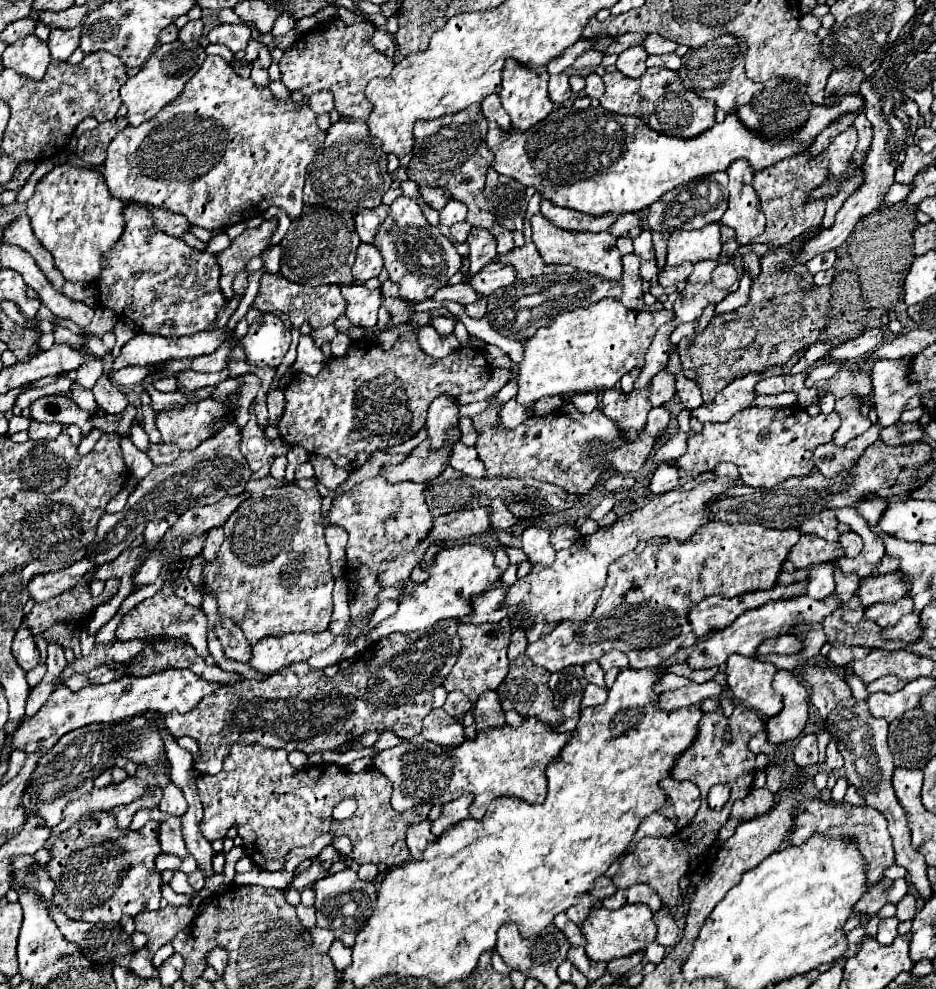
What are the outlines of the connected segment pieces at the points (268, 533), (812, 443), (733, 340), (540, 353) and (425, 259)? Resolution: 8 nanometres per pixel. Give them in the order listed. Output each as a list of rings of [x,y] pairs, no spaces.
[[[297,484],[269,488],[247,498],[223,528],[225,542],[217,552],[217,560],[205,562],[203,568],[203,586],[209,594],[215,594],[221,616],[233,620],[251,644],[257,644],[265,636],[277,636],[283,632],[323,632],[329,628],[335,580],[329,564],[325,528],[321,524],[321,494],[317,490],[301,490]]]
[[[801,406],[785,408],[745,408],[725,424],[705,424],[703,432],[693,432],[687,440],[689,450],[675,464],[697,476],[711,472],[719,462],[733,462],[747,486],[773,488],[787,478],[803,478],[815,468],[813,452],[817,446],[831,442],[839,428],[839,414],[819,414],[811,418]]]
[[[801,238],[789,250],[765,252],[761,256],[761,274],[753,280],[747,304],[735,312],[713,316],[703,334],[693,334],[679,342],[677,350],[683,368],[697,372],[703,402],[713,402],[715,394],[735,378],[763,372],[769,366],[787,364],[793,354],[819,340],[831,310],[831,288],[815,286],[813,276],[803,262],[791,262],[789,268],[781,268],[787,260],[795,258],[795,252],[805,240],[807,238]]]
[[[603,298],[589,308],[577,308],[571,312],[563,312],[555,316],[549,326],[539,328],[533,338],[525,342],[525,358],[519,364],[519,392],[515,400],[523,406],[531,406],[545,394],[581,394],[581,392],[597,392],[597,390],[609,390],[615,388],[615,384],[633,368],[641,368],[645,364],[645,354],[653,342],[653,336],[657,328],[669,320],[673,320],[675,314],[671,310],[661,312],[635,312],[625,308],[615,298]]]
[[[399,196],[391,204],[389,216],[385,218],[375,236],[375,246],[383,254],[389,278],[399,286],[399,296],[407,302],[429,300],[439,288],[449,282],[455,272],[459,272],[463,262],[451,240],[445,238],[439,228],[427,222],[419,202],[407,196]]]

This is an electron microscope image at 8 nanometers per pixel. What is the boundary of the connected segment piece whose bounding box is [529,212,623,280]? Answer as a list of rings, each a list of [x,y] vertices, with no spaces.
[[[537,212],[531,220],[531,228],[533,228],[533,244],[537,246],[541,258],[547,264],[571,264],[577,270],[585,270],[589,274],[607,278],[607,280],[619,280],[621,278],[621,254],[615,246],[617,238],[611,236],[609,232],[571,232],[571,230],[563,230],[555,224],[551,224],[541,212]]]

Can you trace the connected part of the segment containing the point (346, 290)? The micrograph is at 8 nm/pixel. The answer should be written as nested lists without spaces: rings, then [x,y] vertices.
[[[353,284],[353,286],[343,286],[341,288],[343,298],[347,300],[347,318],[361,328],[373,328],[377,324],[377,310],[381,306],[381,290],[369,290],[367,286]]]

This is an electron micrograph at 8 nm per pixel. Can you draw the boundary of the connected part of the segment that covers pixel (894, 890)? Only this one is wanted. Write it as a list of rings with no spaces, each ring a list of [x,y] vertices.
[[[899,878],[887,888],[887,902],[897,904],[905,894],[907,894],[907,882],[905,882],[905,878]]]

